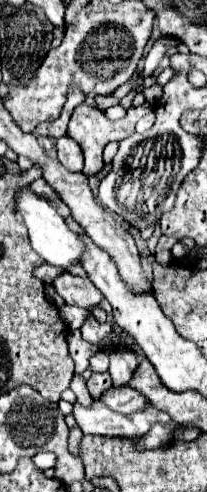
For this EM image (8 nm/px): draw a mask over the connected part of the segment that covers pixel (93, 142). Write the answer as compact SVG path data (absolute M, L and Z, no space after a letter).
M148 102L140 106L131 106L127 109L126 118L112 122L112 120L108 120L108 118L104 116L104 112L100 112L98 108L92 108L92 106L88 106L88 104L76 106L76 108L74 108L74 114L72 114L72 118L70 118L70 124L68 124L68 136L82 146L84 160L86 160L86 162L84 162L84 174L86 174L86 176L96 176L96 174L100 174L100 172L104 170L104 166L106 166L106 164L104 164L104 158L102 158L102 152L104 152L106 144L112 142L112 140L122 140L122 138L126 138L126 136L132 136L136 122L151 112L152 109L152 104Z

